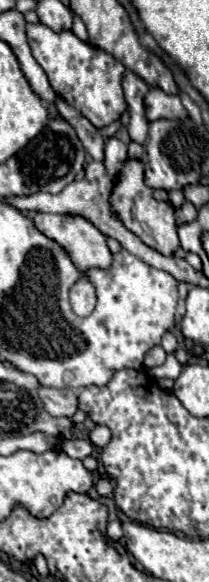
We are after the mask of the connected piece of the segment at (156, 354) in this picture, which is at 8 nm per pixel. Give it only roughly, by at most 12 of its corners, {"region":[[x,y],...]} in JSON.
{"region":[[152,347],[146,353],[144,365],[156,367],[166,361],[162,347]]}

